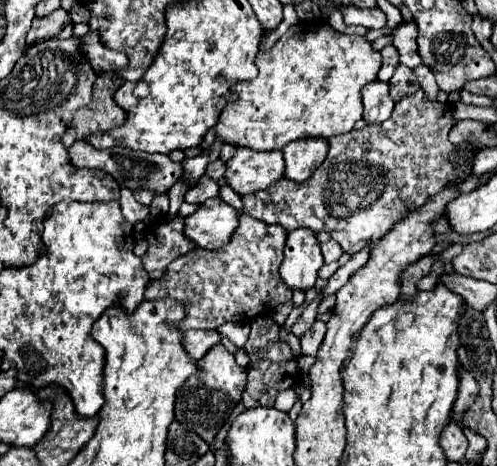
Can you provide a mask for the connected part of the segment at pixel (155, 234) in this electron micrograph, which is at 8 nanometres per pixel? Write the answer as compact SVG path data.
M164 217L148 225L146 231L148 251L142 255L142 265L150 275L150 279L162 277L166 265L170 265L174 257L180 257L182 253L194 249L194 243L184 237L182 225L184 225L182 217L174 217L170 221L166 221Z

